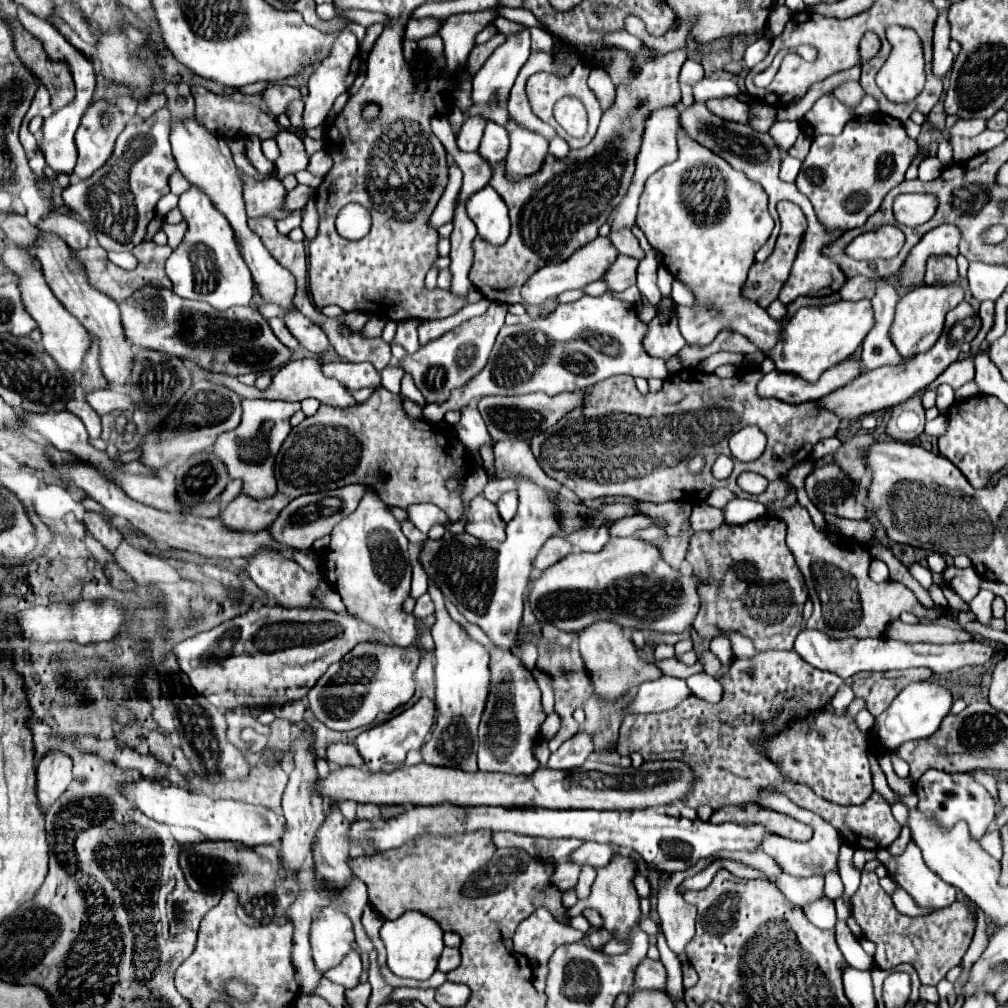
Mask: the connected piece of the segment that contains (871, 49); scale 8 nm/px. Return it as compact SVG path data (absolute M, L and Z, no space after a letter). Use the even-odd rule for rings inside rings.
M873 33L865 35L865 39L861 41L861 59L863 61L869 61L871 57L875 57L875 53L879 51L879 41Z

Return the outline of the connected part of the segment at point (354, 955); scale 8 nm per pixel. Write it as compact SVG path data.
M351 951L335 969L329 969L325 977L337 985L343 985L345 989L353 989L359 985L361 975L361 957L357 951Z

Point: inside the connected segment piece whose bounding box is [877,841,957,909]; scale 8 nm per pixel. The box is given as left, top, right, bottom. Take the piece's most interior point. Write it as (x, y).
(909, 870)

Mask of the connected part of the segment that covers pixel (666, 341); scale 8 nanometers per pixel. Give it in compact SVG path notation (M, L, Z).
M659 311L655 319L649 323L649 333L643 343L651 357L669 359L671 355L679 353L685 347L685 341L677 329L677 313Z

